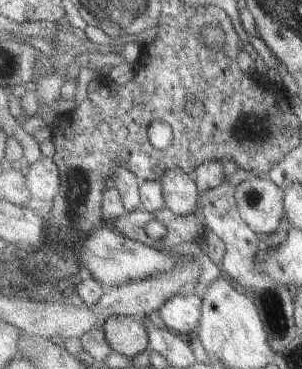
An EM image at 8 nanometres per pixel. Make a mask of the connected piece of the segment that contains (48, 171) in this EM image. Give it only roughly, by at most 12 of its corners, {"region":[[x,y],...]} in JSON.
{"region":[[42,157],[26,168],[31,198],[52,200],[60,189],[59,167]]}

